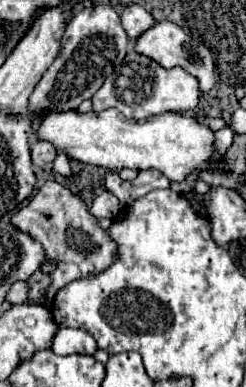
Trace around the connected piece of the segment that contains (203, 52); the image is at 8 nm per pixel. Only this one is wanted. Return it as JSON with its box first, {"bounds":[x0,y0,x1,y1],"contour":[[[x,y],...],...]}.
{"bounds":[134,21,216,93],"contour":[[[160,21],[156,25],[152,25],[148,31],[144,31],[138,39],[136,39],[136,45],[134,49],[154,61],[158,61],[162,67],[170,69],[170,67],[176,67],[176,65],[182,65],[188,73],[192,73],[194,77],[198,77],[200,81],[200,89],[202,93],[208,93],[214,83],[216,83],[216,77],[214,77],[214,61],[212,61],[212,55],[210,51],[194,41],[186,31],[182,31],[182,27],[178,27],[176,23],[170,23],[170,21]]]}

